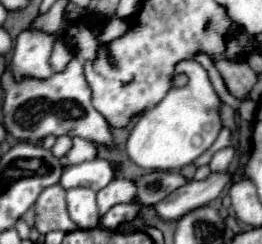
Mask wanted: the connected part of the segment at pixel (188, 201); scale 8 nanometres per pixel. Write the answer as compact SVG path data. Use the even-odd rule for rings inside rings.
M226 172L210 174L202 182L192 180L192 182L188 182L188 186L180 186L180 190L176 190L176 194L168 194L168 198L164 198L164 202L156 202L156 206L152 206L152 208L162 220L178 220L188 210L200 208L200 206L208 204L210 200L214 200L226 186L226 180L230 180Z

